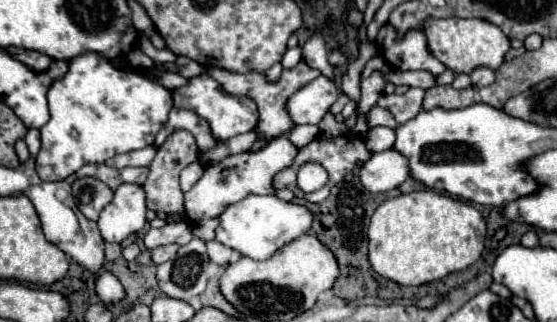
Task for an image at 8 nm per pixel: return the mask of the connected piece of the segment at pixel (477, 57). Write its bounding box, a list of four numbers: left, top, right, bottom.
[421,17,509,73]

